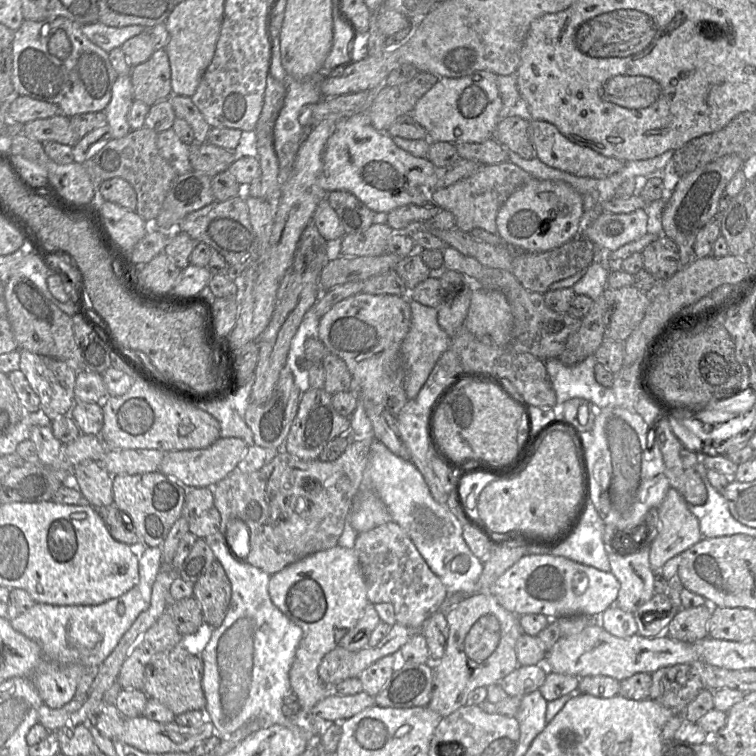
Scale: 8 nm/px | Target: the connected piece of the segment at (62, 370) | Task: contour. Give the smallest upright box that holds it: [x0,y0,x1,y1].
[19,349,78,422]

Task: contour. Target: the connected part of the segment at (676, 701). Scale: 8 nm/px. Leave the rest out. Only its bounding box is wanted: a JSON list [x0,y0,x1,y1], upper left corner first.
[649,663,703,714]

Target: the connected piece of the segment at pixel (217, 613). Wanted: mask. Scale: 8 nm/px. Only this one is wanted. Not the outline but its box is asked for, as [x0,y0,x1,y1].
[193,559,231,629]

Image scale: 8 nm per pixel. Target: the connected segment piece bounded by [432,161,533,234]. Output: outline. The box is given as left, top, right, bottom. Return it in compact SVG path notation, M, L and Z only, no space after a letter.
M509 161L499 164L484 164L473 175L446 188L435 189L432 199L442 210L454 214L457 229L469 233L473 229L480 228L496 234L498 211L512 193L532 178L529 173Z

